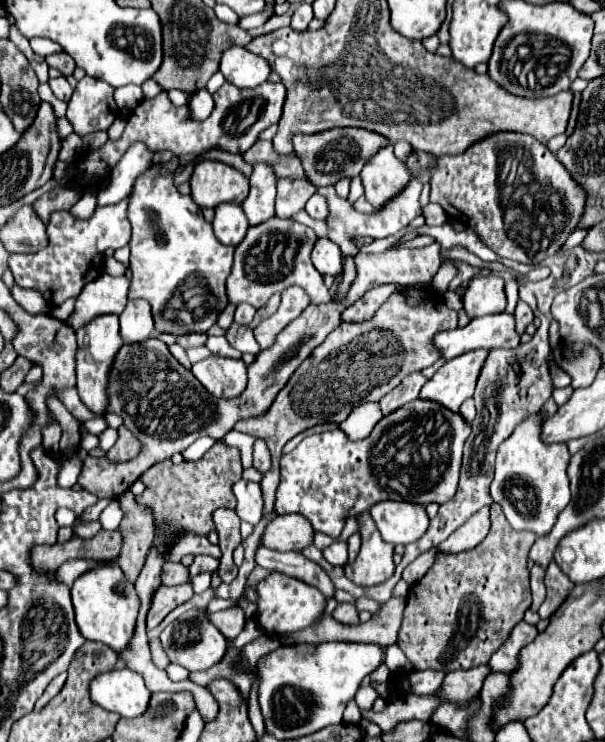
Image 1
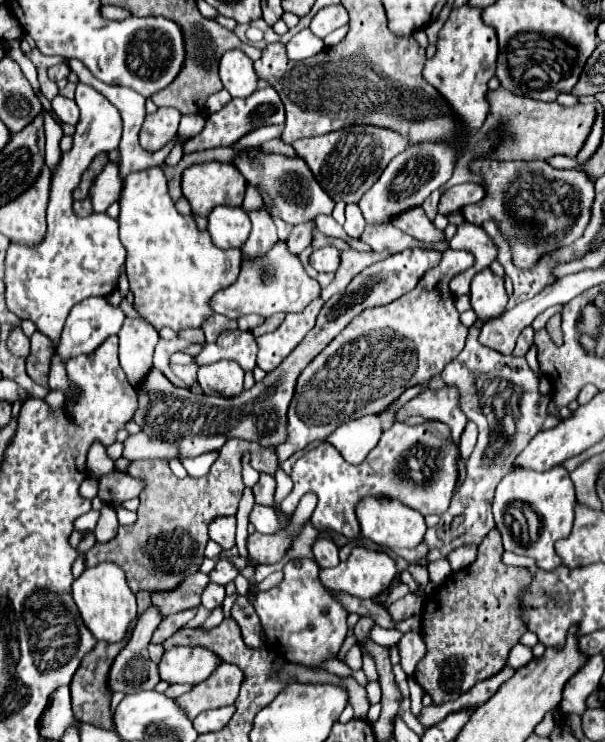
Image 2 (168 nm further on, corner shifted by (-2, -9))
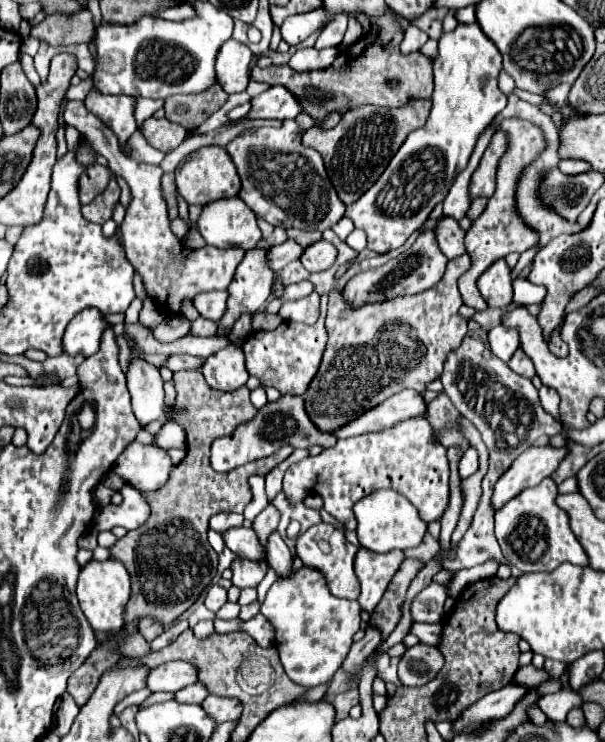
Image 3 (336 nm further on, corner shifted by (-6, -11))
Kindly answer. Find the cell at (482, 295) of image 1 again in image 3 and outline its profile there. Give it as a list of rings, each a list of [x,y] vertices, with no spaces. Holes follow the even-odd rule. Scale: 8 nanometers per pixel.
[[[498,259],[484,275],[478,279],[478,289],[488,303],[490,309],[508,307],[512,303],[512,281],[510,281],[510,267],[504,259]]]

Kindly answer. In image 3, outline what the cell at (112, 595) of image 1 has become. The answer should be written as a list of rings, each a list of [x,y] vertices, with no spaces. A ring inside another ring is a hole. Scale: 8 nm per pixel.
[[[106,559],[102,563],[90,561],[88,565],[82,567],[78,577],[78,601],[80,609],[84,611],[88,623],[96,633],[114,633],[126,625],[124,611],[128,599],[130,599],[130,575],[120,561],[116,559]]]

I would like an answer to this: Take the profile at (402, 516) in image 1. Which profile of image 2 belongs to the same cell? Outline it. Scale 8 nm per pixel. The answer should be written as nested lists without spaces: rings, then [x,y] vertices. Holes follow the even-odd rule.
[[[362,497],[362,501],[358,501],[356,505],[356,519],[360,523],[360,533],[362,537],[390,547],[390,549],[400,549],[400,547],[416,547],[420,545],[420,541],[424,539],[426,533],[426,523],[424,517],[410,509],[408,505],[396,501],[396,499],[386,499],[386,497]]]

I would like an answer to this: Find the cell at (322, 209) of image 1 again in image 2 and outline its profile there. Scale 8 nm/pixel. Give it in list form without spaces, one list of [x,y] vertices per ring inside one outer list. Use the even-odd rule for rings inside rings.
[[[302,223],[302,225],[296,225],[288,239],[286,239],[286,245],[288,245],[288,251],[290,253],[296,253],[300,255],[312,241],[312,229],[314,229],[314,223]]]

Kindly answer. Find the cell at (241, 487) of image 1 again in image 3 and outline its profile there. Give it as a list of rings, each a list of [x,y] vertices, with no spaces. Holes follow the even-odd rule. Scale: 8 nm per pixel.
[[[274,531],[268,537],[266,543],[266,551],[268,551],[268,565],[272,569],[276,569],[276,573],[280,577],[288,577],[290,575],[290,567],[292,567],[292,555],[284,543],[284,539],[280,537],[278,531]]]

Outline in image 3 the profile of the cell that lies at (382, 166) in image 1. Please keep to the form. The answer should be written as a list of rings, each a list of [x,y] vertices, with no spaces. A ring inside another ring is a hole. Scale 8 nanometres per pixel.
[[[442,217],[436,227],[436,241],[440,245],[440,251],[448,257],[448,259],[454,259],[462,253],[466,253],[464,249],[464,231],[460,229],[458,221],[450,219],[450,217]]]

